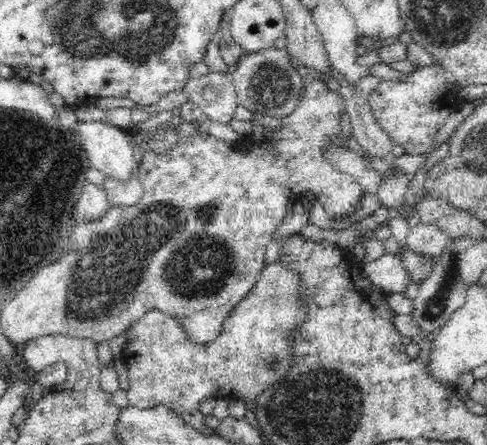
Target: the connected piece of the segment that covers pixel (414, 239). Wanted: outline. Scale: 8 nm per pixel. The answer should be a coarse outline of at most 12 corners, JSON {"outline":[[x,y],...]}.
{"outline":[[419,223],[409,228],[407,248],[421,257],[437,258],[448,235]]}

